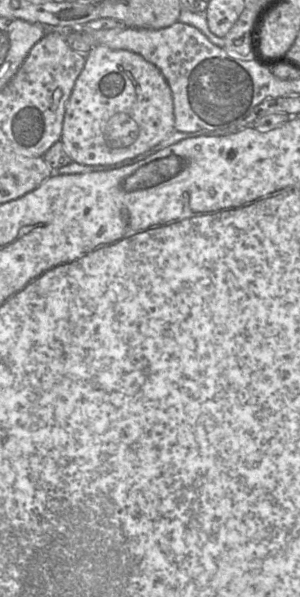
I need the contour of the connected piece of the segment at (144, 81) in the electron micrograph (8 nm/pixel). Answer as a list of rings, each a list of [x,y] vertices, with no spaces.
[[[104,45],[92,47],[65,106],[60,141],[71,160],[88,166],[114,166],[144,154],[173,132],[172,92],[160,71],[136,53],[112,50]]]

